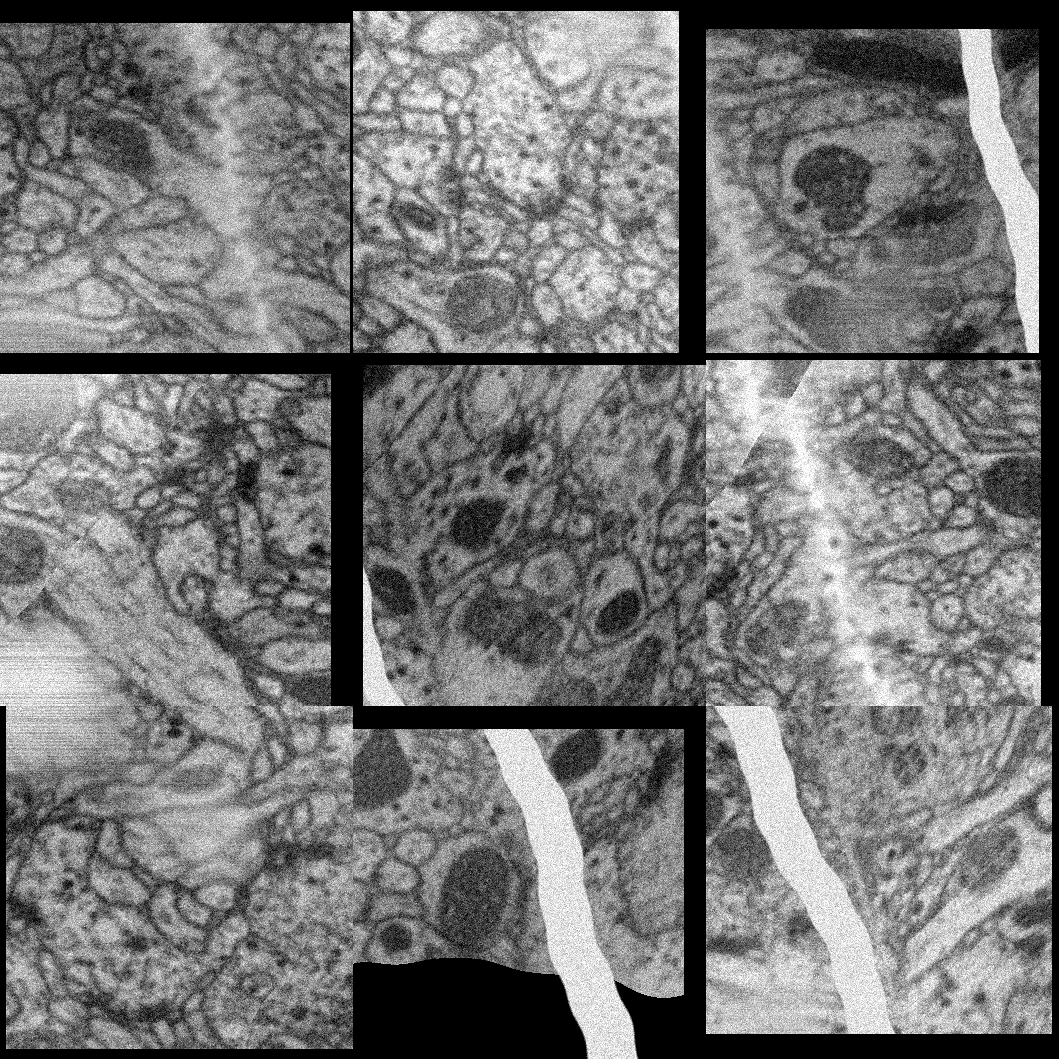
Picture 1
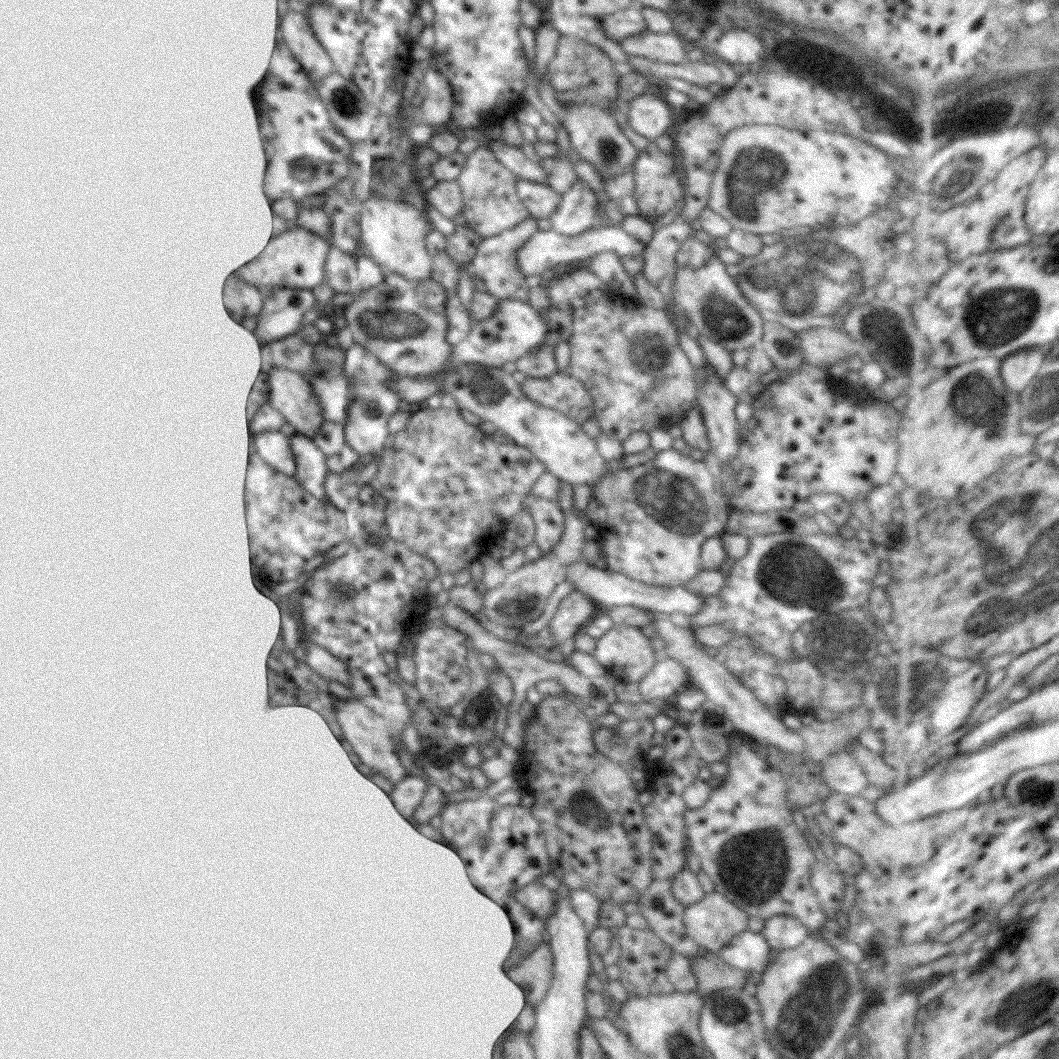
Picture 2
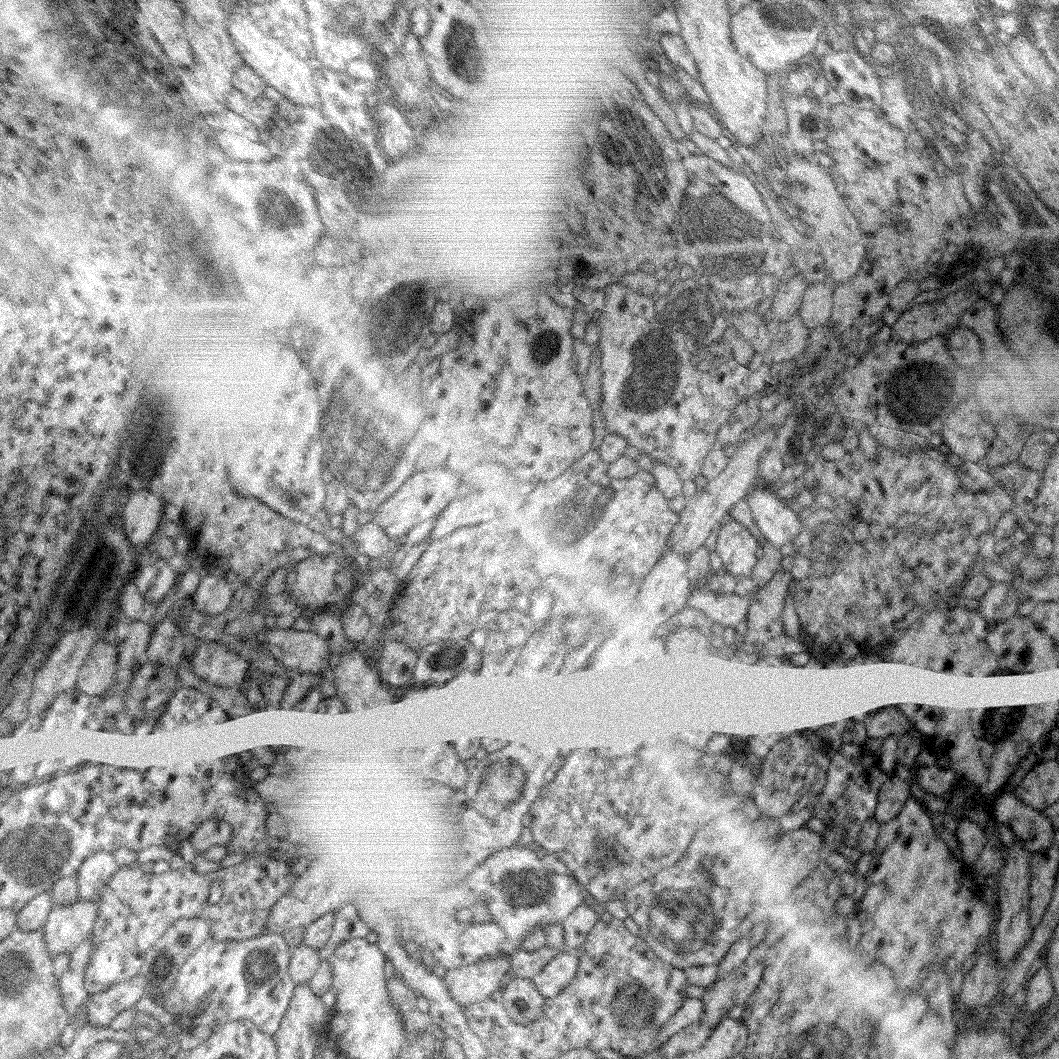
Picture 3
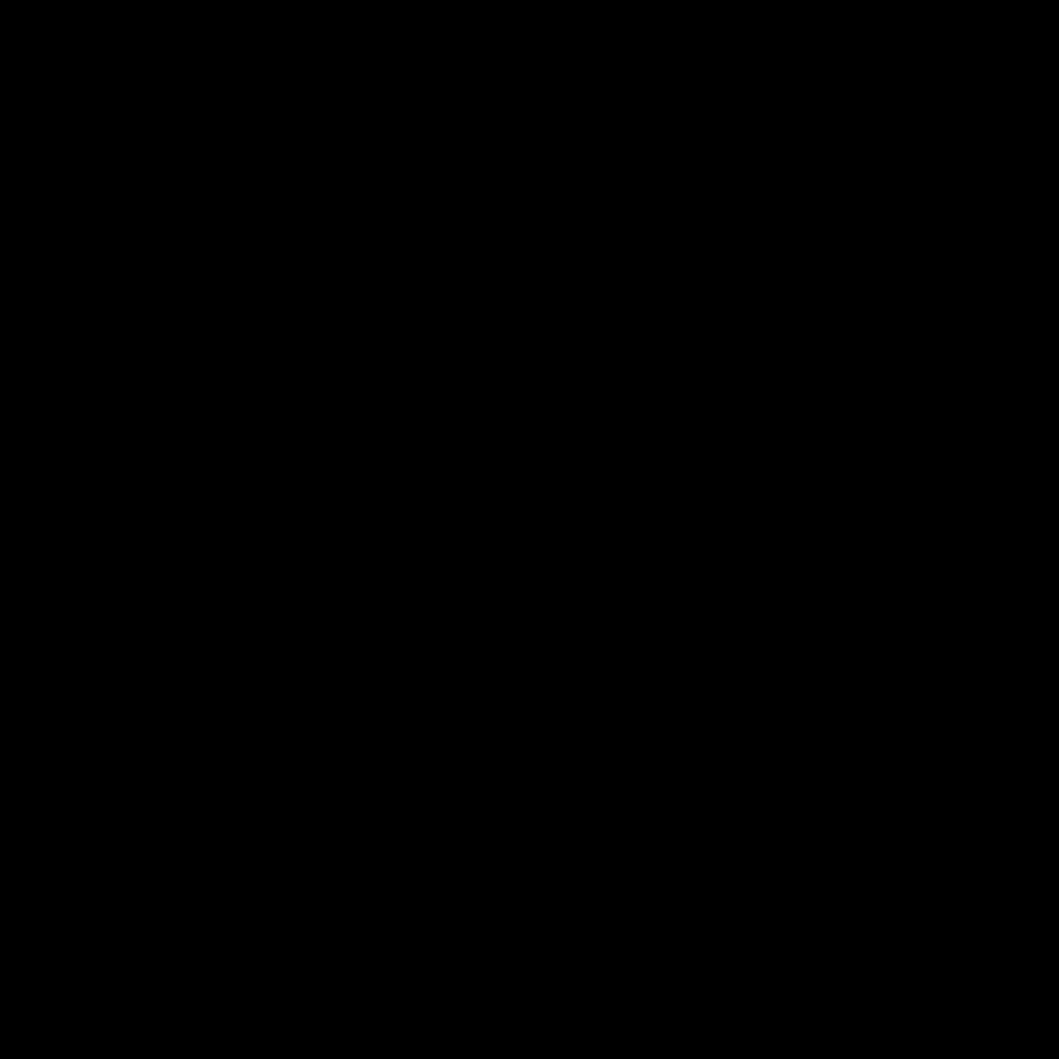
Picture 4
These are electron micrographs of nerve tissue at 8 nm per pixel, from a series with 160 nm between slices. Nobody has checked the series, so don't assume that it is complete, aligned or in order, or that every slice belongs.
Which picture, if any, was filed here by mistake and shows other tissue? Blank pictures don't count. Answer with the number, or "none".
none

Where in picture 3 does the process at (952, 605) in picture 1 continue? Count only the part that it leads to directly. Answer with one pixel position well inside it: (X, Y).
(776, 519)

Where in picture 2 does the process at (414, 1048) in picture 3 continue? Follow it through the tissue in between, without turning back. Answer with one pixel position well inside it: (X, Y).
(230, 300)

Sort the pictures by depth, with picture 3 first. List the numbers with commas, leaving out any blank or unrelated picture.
3, 2, 1

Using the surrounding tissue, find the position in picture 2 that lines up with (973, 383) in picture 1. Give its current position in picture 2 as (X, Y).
(790, 461)

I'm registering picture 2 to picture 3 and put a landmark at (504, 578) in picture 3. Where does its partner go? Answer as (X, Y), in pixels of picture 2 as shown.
(624, 399)

